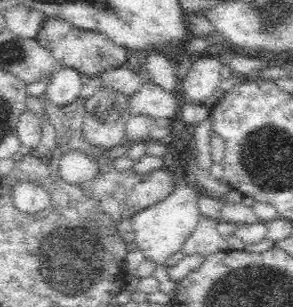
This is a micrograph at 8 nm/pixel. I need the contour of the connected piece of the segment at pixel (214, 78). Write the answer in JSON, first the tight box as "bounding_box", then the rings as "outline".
{"bounding_box":[181,53,226,106],"outline":[[[207,53],[195,56],[188,75],[181,81],[182,94],[190,99],[190,103],[197,106],[204,105],[212,97],[221,83],[219,69],[226,57],[213,57]]]}

